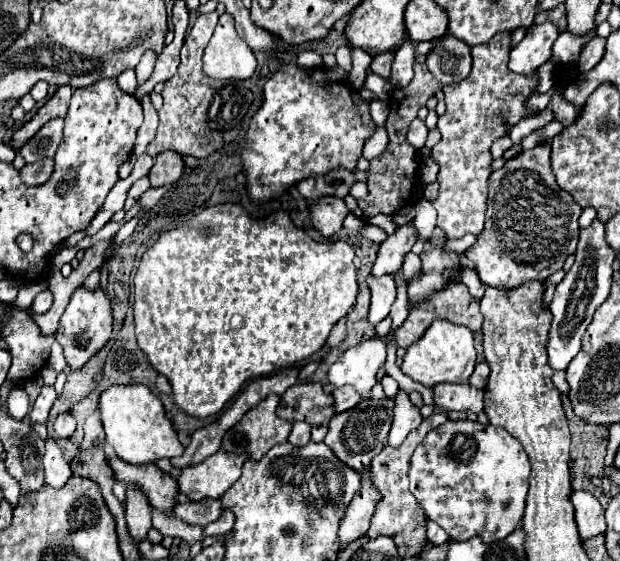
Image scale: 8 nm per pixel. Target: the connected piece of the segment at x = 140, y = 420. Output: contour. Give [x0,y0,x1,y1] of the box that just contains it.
[99,384,183,464]

